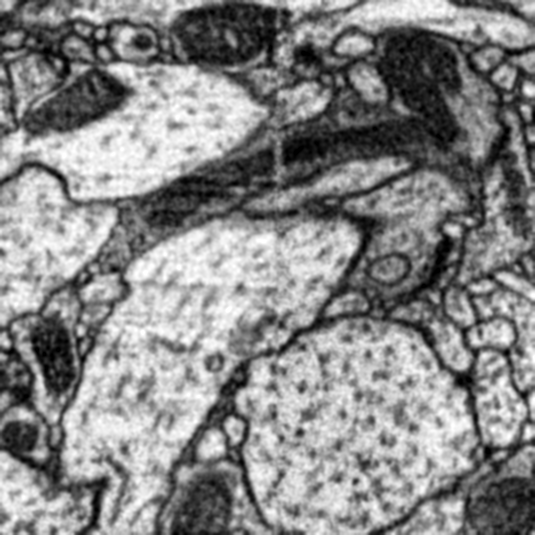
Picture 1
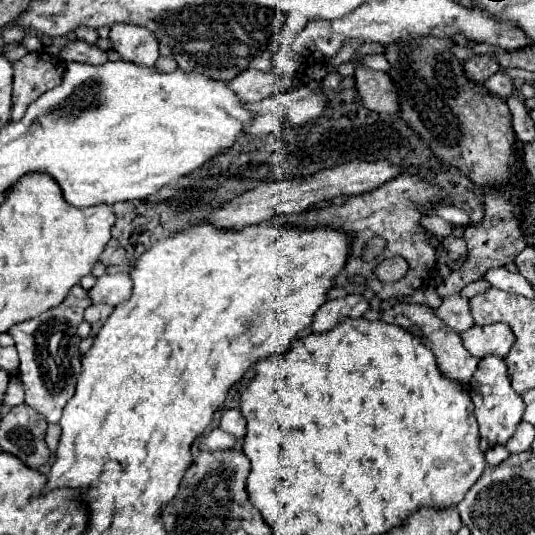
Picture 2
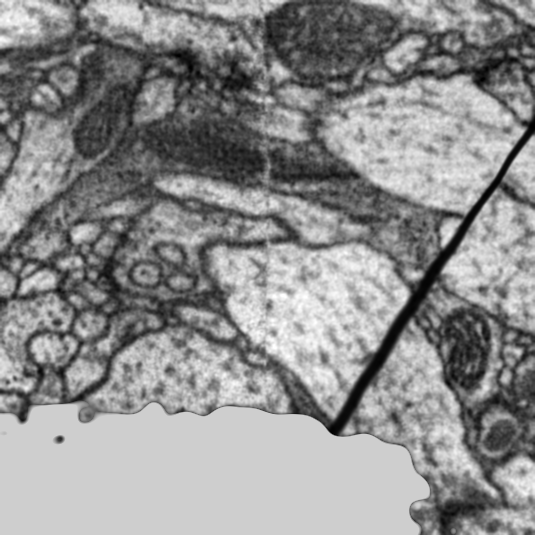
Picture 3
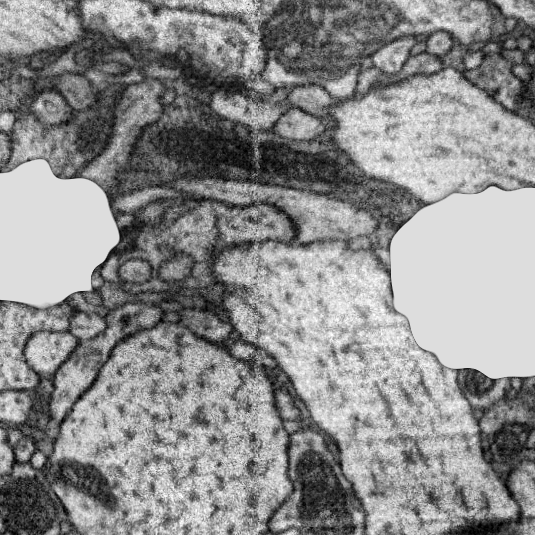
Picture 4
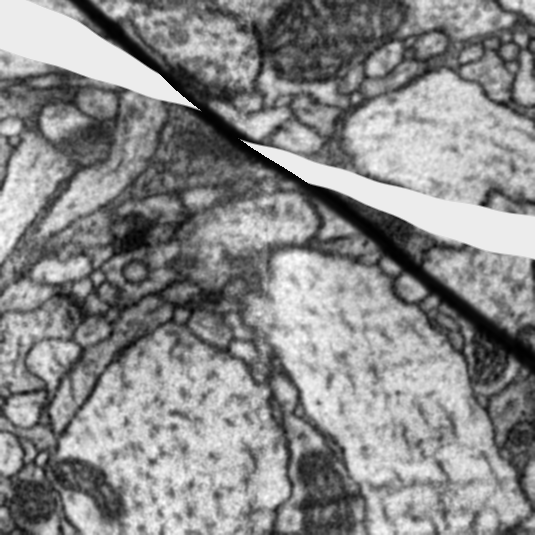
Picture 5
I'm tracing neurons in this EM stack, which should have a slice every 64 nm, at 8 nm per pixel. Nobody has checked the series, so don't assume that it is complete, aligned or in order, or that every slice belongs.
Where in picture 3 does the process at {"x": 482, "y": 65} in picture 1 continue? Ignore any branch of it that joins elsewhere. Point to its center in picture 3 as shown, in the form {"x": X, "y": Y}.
{"x": 66, "y": 78}

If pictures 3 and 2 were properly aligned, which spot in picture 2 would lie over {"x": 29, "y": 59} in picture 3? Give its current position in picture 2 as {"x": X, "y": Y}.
{"x": 508, "y": 57}

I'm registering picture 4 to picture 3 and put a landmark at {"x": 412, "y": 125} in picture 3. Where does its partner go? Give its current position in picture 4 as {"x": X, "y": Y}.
{"x": 404, "y": 119}

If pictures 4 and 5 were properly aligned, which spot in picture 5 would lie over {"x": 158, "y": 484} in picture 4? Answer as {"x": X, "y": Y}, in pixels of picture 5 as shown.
{"x": 158, "y": 490}

